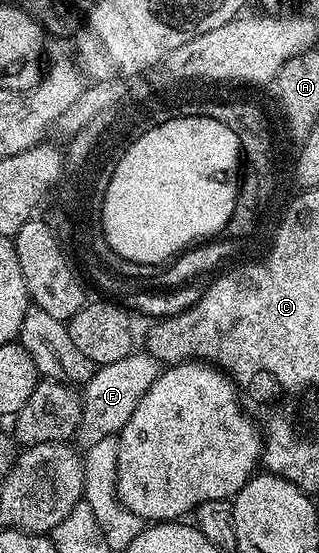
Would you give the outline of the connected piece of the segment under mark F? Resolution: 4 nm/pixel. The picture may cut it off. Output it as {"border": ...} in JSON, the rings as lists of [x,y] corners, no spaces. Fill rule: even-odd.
{"border":[[[134,351],[119,359],[119,363],[94,368],[91,379],[85,382],[79,393],[81,422],[75,434],[76,440],[81,440],[82,446],[87,447],[99,443],[99,439],[114,436],[115,431],[120,431],[127,423],[135,407],[139,407],[139,399],[147,395],[158,372],[159,362],[148,351]]]}

